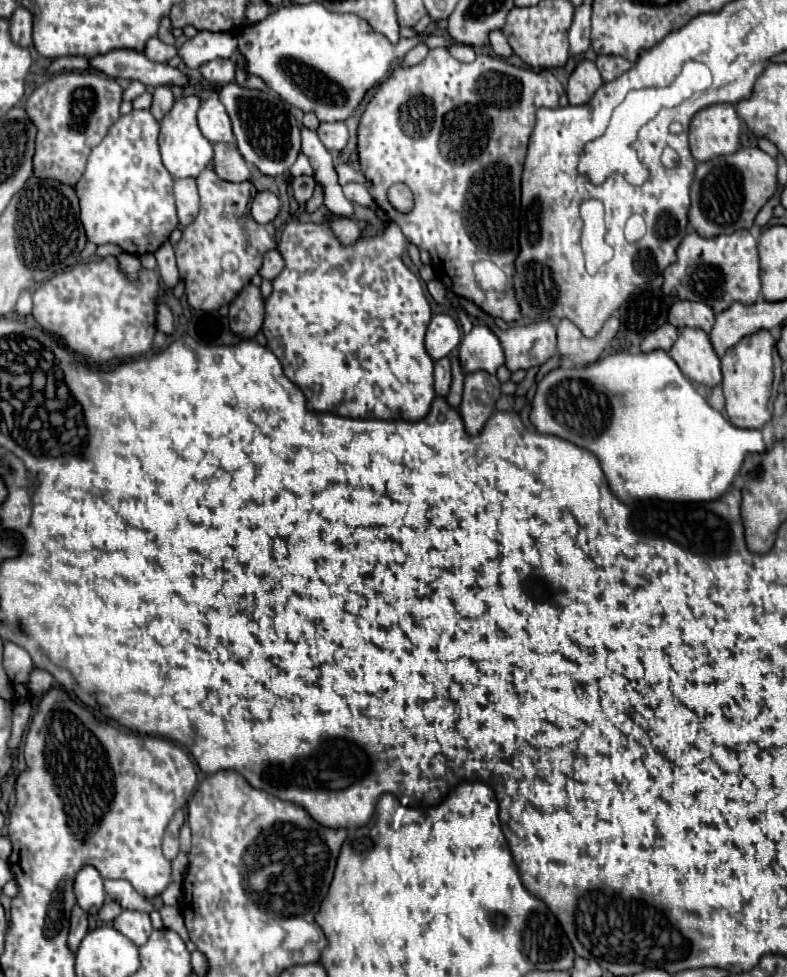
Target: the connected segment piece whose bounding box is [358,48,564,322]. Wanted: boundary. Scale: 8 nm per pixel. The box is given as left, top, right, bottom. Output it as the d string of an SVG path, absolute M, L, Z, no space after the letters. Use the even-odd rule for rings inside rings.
M432 48L428 56L412 68L396 68L392 76L378 88L368 102L360 126L358 126L358 152L360 166L374 182L370 188L376 204L400 226L402 234L422 250L430 252L432 268L438 280L466 300L472 300L484 312L504 322L520 318L520 306L514 300L514 290L496 294L494 290L482 290L476 282L472 266L478 260L494 260L508 276L514 272L514 258L518 254L518 212L520 212L520 174L526 158L526 146L534 130L534 116L538 108L556 108L558 98L564 92L562 84L552 72L532 72L510 66L502 58L486 54L476 56L474 62L464 64L448 54L446 48ZM474 180L476 190L484 190L486 198L476 196L476 216L462 216L466 192ZM394 182L406 184L414 194L414 208L410 212L398 212L386 198L388 188Z

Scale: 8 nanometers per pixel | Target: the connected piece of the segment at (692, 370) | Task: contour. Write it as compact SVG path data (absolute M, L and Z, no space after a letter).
M682 328L668 354L672 360L676 360L676 364L680 364L680 368L684 368L684 376L688 376L688 380L706 384L710 388L722 382L720 360L704 330Z

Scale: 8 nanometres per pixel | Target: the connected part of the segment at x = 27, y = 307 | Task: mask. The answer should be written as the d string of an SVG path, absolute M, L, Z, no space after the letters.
M24 290L24 292L20 294L18 304L16 304L16 312L18 312L20 316L28 316L30 310L32 310L32 296L30 296L28 290Z

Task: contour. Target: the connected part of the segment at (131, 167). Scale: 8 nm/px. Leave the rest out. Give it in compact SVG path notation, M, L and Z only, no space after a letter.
M132 110L126 116L120 116L104 140L90 152L86 162L86 172L76 184L76 196L80 200L80 222L84 224L84 232L88 242L100 244L116 244L122 252L144 256L156 252L178 226L174 196L172 196L172 176L162 166L158 152L158 122L148 110Z

